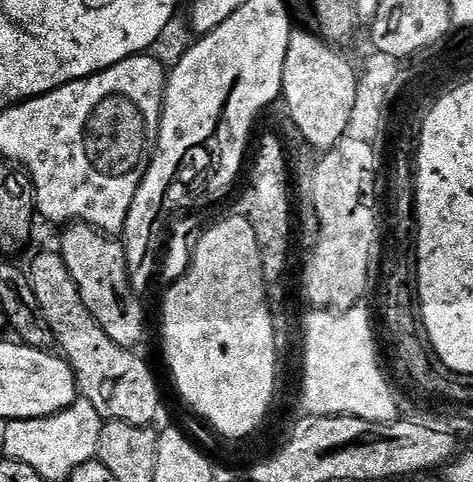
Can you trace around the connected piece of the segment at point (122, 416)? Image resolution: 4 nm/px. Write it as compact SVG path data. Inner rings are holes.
M59 251L44 252L32 260L30 267L34 294L46 318L53 341L60 344L62 353L76 374L79 395L101 415L103 421L130 422L134 426L148 426L160 412L160 388L148 364L130 348L118 346L99 328L75 286Z

